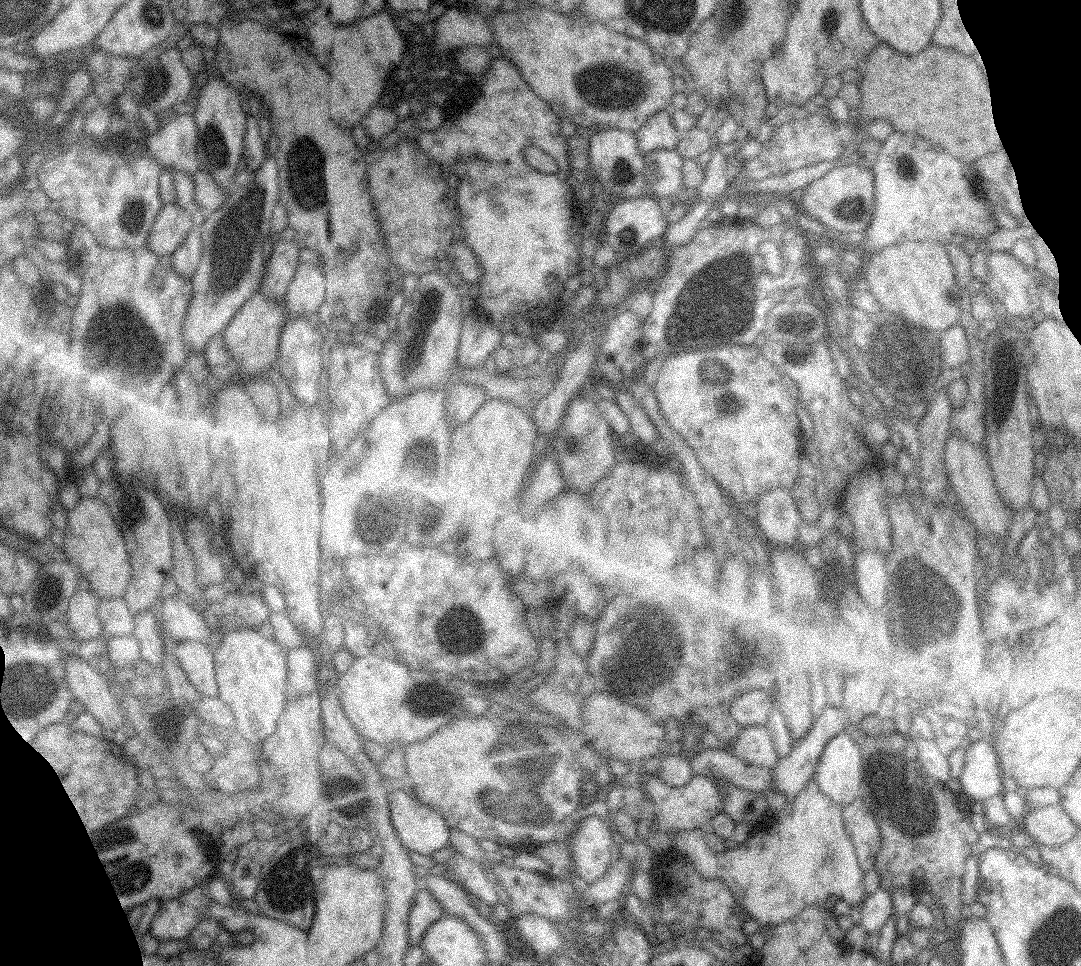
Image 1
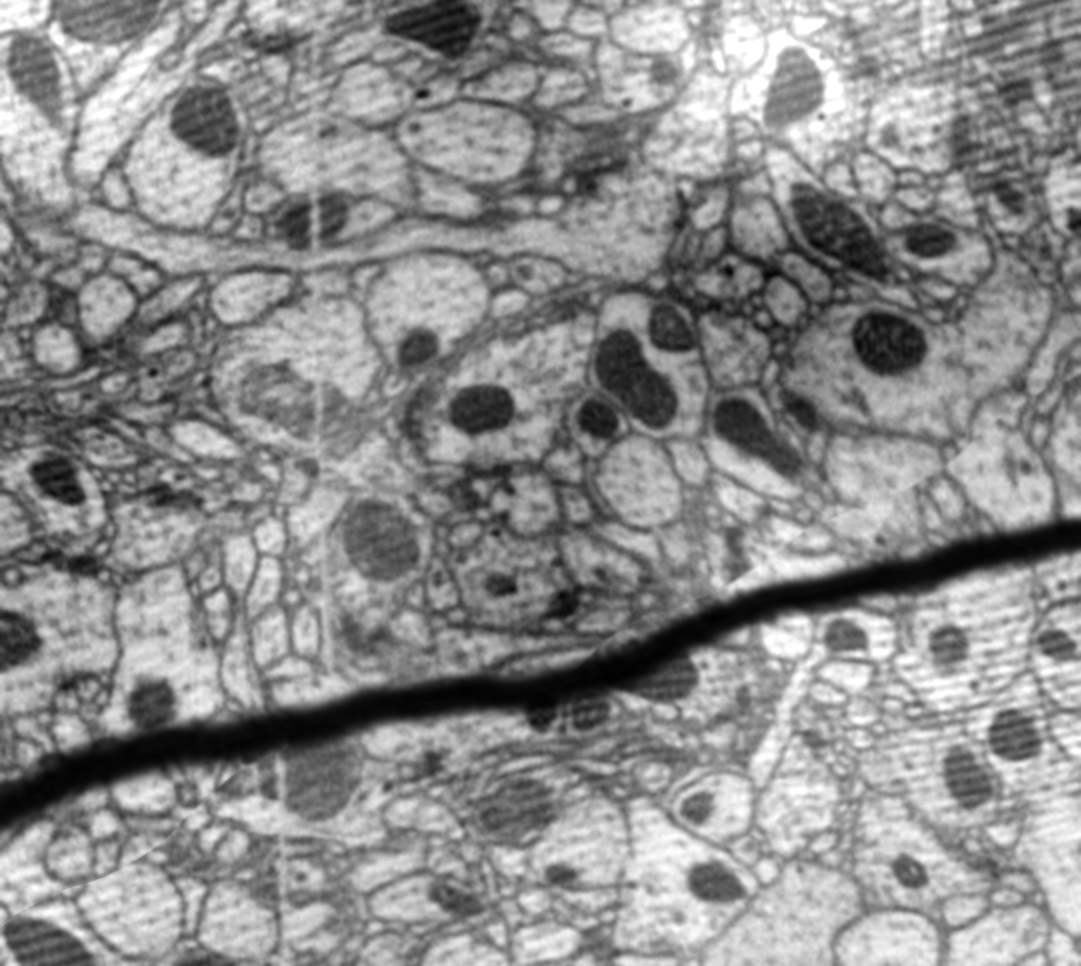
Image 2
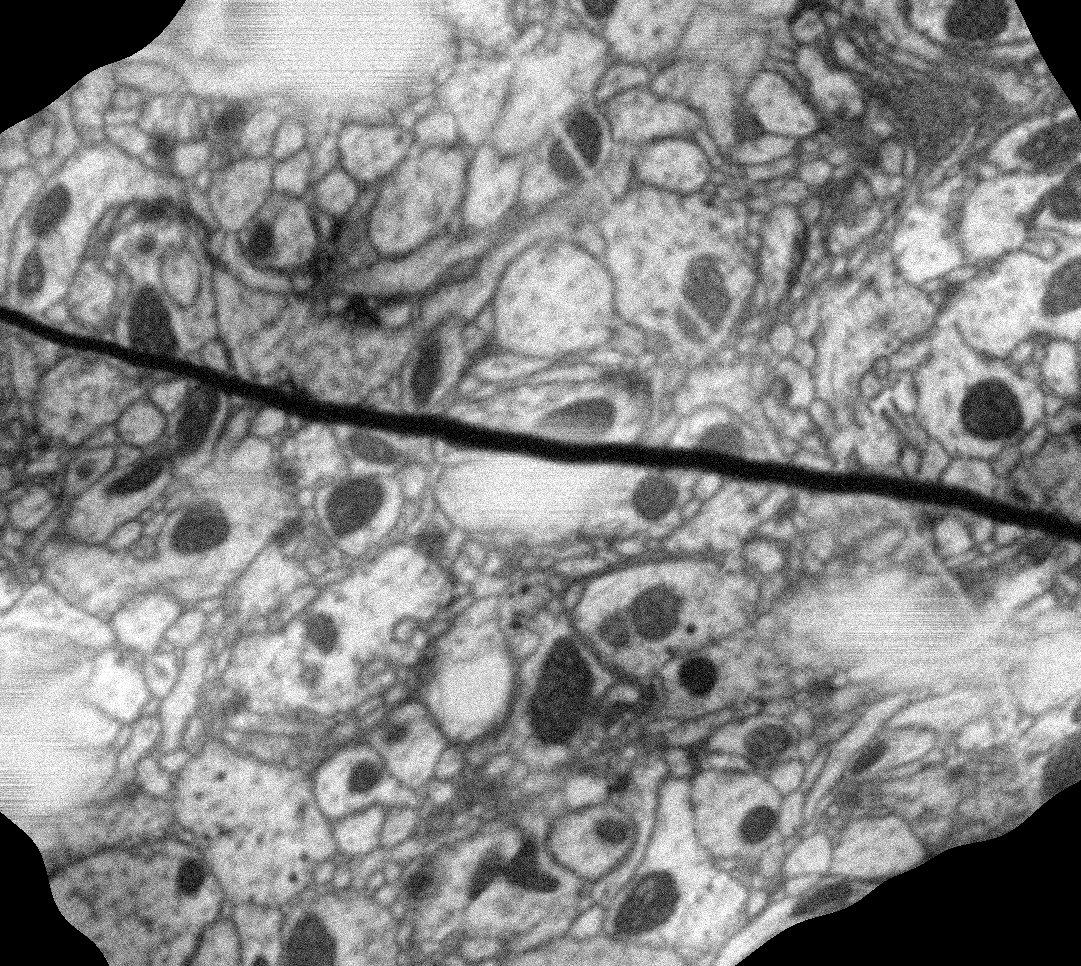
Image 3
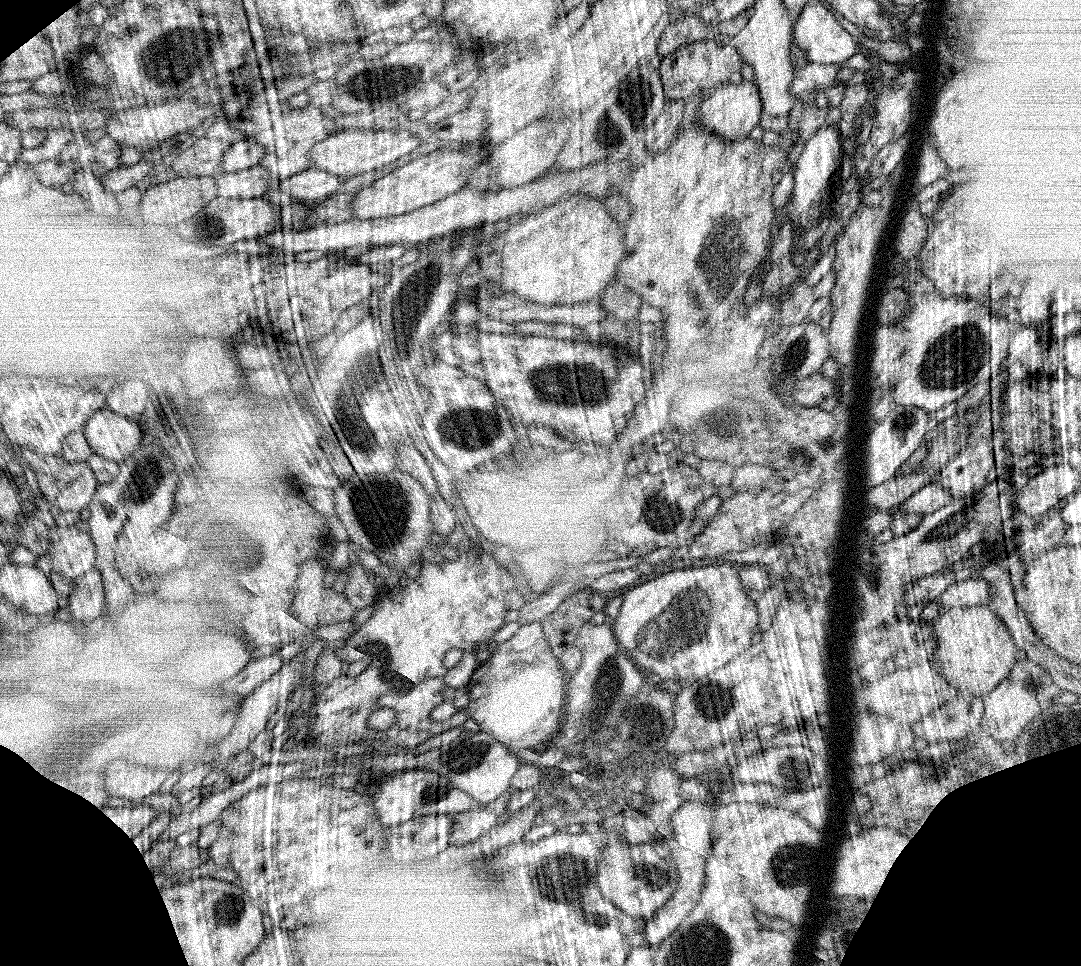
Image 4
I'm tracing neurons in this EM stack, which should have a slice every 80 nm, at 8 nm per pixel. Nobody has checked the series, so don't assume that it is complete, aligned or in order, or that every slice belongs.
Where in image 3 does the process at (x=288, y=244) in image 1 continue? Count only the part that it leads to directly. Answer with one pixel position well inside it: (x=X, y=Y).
(x=236, y=430)

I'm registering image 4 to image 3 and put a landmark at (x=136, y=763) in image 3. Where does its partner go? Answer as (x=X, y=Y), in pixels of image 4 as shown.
(x=173, y=812)

